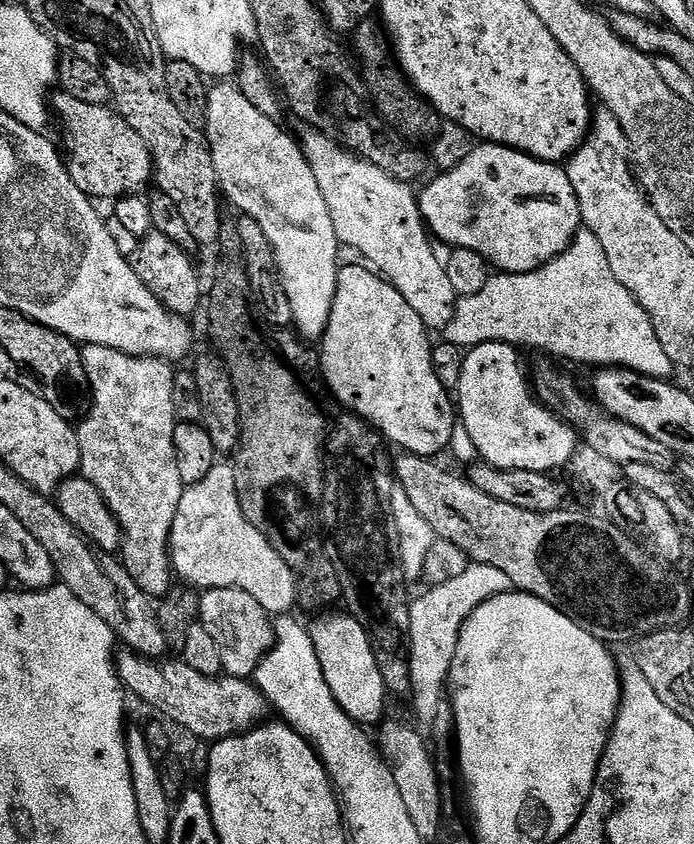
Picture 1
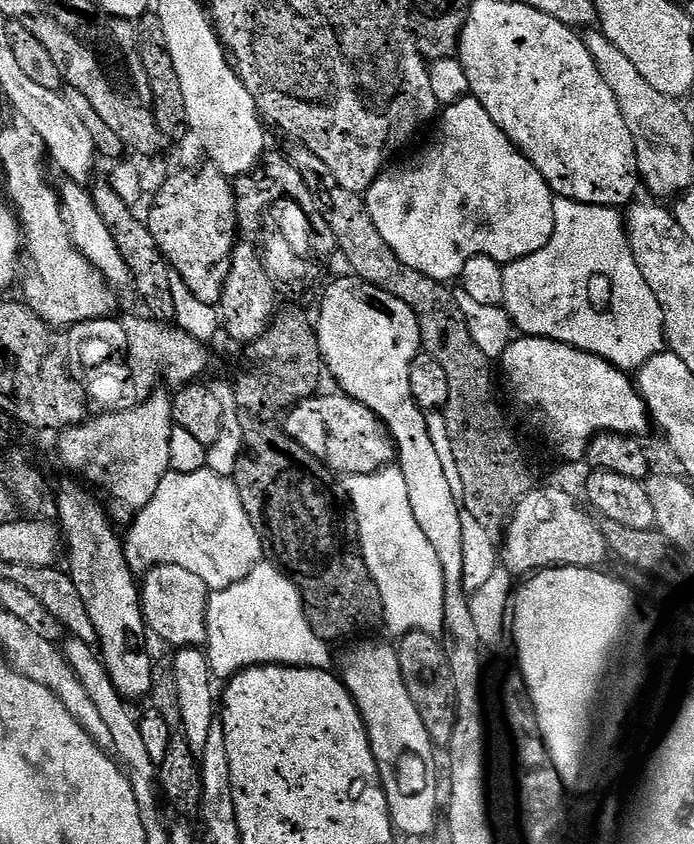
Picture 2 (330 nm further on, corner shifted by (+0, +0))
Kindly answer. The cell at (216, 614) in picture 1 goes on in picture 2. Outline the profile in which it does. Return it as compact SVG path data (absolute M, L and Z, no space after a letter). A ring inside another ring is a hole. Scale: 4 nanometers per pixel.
M158 564L143 575L140 582L141 608L145 627L174 648L199 647L208 635L205 632L205 610L209 589L198 574L173 564Z

